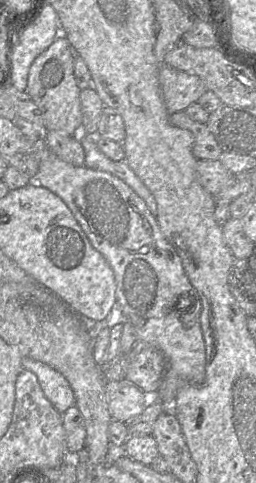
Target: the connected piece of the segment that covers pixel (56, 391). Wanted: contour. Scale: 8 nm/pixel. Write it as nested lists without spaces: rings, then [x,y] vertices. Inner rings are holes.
[[[23,357],[21,363],[24,369],[32,371],[37,376],[44,395],[59,413],[64,414],[75,405],[73,389],[62,373],[29,357]]]

